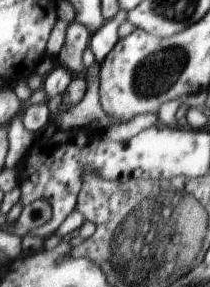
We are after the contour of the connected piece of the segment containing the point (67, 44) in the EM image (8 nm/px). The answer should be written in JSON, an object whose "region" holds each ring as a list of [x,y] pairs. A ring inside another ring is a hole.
{"region":[[[70,22],[67,24],[66,33],[64,33],[64,43],[60,47],[57,55],[54,57],[55,65],[67,68],[72,75],[81,75],[85,72],[82,65],[81,55],[85,48],[85,40],[90,37],[88,29],[80,23]]]}

